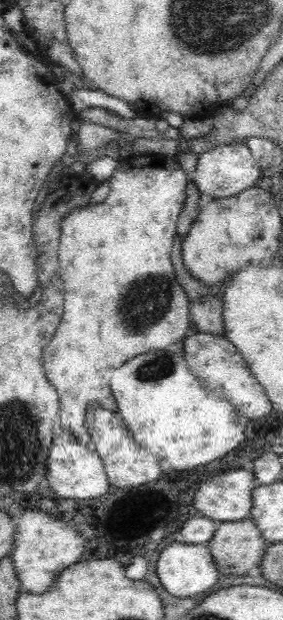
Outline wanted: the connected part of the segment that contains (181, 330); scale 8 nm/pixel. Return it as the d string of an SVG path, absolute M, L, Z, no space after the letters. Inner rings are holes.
M172 154L142 155L141 169L128 169L134 163L120 163L109 179L110 195L96 207L72 208L61 221L59 264L64 279L64 317L48 347L44 347L44 367L50 383L60 396L60 422L79 444L92 447L85 426L87 407L92 402L118 411L108 377L110 369L124 365L136 355L168 349L186 337L190 327L189 300L178 283L170 251L177 233L177 221L186 201L188 173Z

